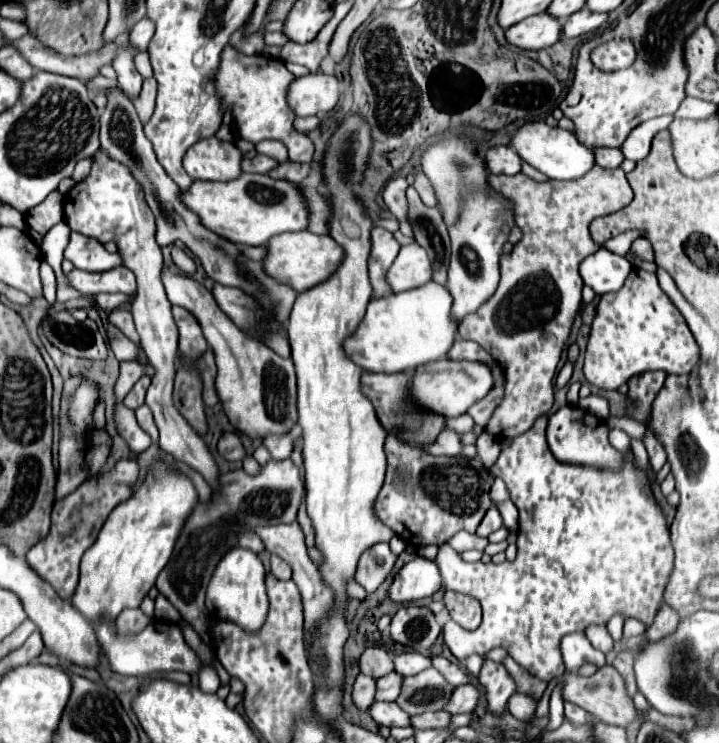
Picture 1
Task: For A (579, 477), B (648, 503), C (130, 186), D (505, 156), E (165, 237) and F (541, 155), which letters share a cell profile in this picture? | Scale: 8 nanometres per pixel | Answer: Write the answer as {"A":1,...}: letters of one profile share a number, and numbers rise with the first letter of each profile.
{"A":1,"B":1,"C":2,"D":3,"E":4,"F":5}

